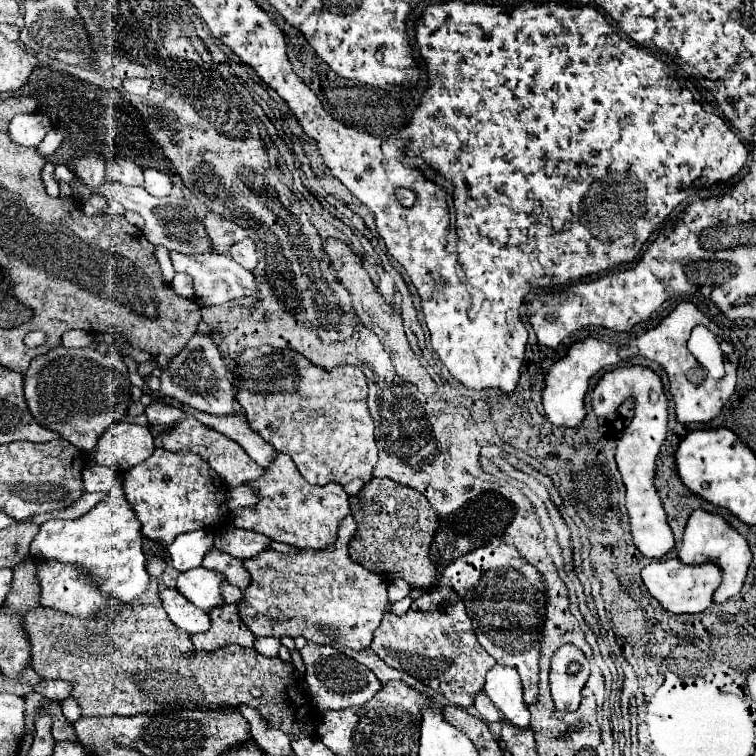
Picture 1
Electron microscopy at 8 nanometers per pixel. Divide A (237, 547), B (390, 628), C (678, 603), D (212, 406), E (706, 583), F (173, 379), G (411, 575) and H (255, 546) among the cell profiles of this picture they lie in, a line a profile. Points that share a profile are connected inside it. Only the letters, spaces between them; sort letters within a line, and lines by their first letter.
A H
B
C E
D F
G

